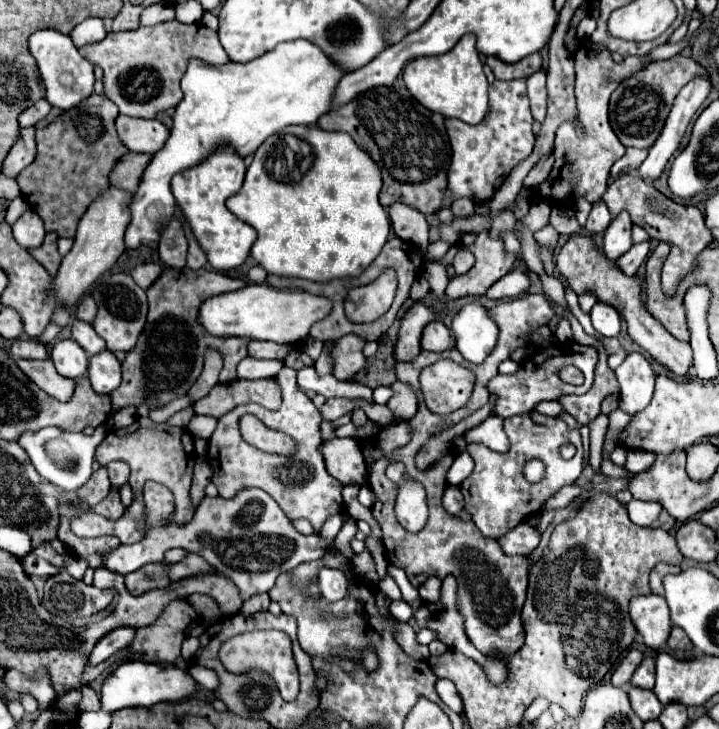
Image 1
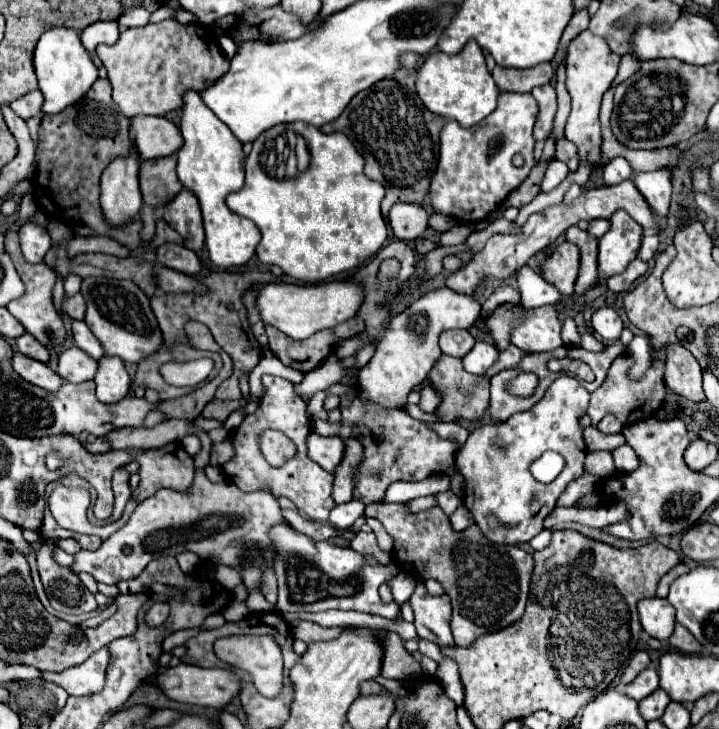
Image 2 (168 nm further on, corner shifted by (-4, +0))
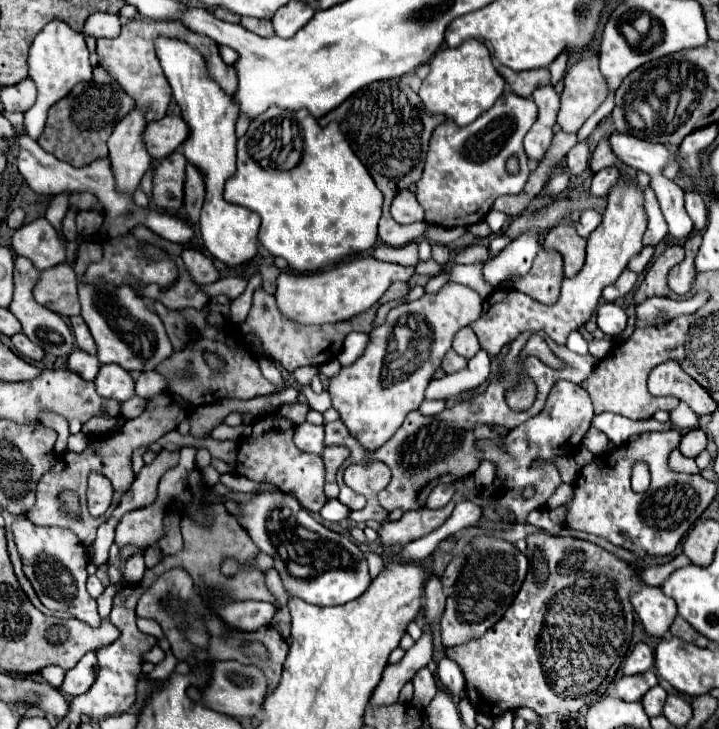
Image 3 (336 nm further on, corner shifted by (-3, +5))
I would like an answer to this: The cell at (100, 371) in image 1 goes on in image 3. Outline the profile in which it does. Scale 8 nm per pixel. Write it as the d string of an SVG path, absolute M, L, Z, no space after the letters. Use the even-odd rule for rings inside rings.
M102 364L94 384L96 384L96 392L102 398L112 398L112 400L124 402L134 396L134 380L118 364Z

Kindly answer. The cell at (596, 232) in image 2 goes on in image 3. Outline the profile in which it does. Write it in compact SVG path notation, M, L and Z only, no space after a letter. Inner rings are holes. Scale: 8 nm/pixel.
M584 210L582 216L580 216L580 222L576 224L576 230L578 230L580 236L588 238L600 226L600 222L602 222L602 214L600 212L596 212L596 210Z

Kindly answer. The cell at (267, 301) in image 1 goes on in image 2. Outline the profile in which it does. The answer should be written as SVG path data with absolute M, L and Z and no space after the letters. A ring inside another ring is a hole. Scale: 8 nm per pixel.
M335 279L319 285L291 285L291 283L269 283L261 289L257 307L263 323L277 327L293 339L307 339L315 331L335 327L351 319L363 303L363 289L351 279Z

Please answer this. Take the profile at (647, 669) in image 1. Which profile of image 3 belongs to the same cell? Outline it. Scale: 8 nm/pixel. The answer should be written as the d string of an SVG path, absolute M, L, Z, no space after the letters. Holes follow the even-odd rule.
M652 670L636 674L636 676L622 676L616 682L616 694L626 702L636 702L656 684L658 684L658 680Z

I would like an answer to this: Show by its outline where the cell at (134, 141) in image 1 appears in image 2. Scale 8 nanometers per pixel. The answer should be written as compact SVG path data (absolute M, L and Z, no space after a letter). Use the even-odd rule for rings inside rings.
M135 117L131 119L131 143L141 159L157 159L175 153L183 145L177 125L165 117Z

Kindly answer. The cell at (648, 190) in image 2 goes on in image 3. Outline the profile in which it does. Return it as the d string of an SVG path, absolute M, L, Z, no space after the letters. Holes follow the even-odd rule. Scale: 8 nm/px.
M650 186L644 188L644 210L646 210L646 218L648 218L648 230L644 234L644 246L648 246L648 244L656 246L668 234L668 224L662 216L656 192Z

